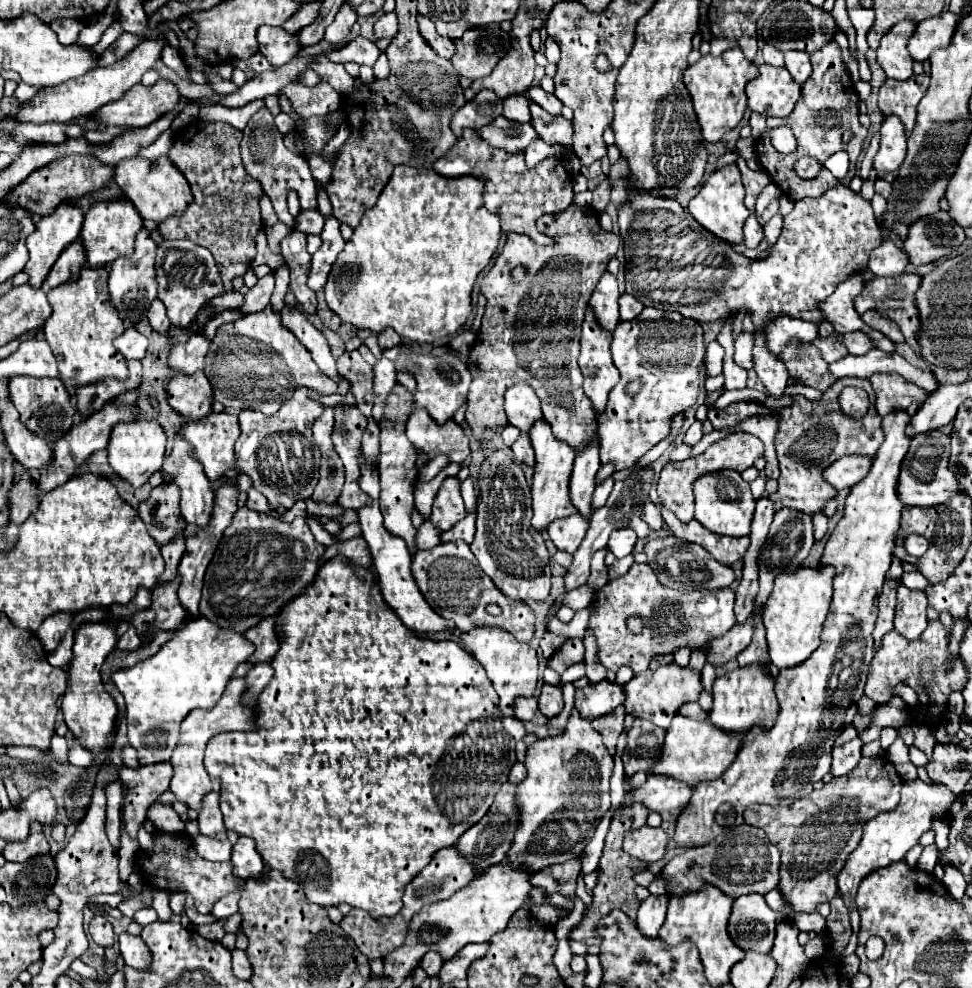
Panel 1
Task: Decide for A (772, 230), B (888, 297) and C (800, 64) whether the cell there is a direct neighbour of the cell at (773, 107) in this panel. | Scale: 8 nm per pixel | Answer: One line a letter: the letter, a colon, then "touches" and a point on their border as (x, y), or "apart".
A: apart
B: apart
C: touches (791, 76)

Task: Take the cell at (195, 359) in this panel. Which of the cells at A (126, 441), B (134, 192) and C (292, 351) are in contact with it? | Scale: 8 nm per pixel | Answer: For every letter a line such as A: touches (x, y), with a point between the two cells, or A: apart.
A: apart
B: apart
C: touches (207, 354)

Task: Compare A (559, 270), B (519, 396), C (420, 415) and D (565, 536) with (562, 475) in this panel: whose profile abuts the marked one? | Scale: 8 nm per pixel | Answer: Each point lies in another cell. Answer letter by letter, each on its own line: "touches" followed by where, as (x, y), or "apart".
A: touches (558, 437)
B: touches (533, 424)
C: apart
D: touches (561, 517)

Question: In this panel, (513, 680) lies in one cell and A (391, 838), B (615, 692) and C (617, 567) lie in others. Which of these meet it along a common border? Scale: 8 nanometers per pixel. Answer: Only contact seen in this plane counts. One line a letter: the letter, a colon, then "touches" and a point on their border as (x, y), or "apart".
A: touches (489, 680)
B: apart
C: apart

